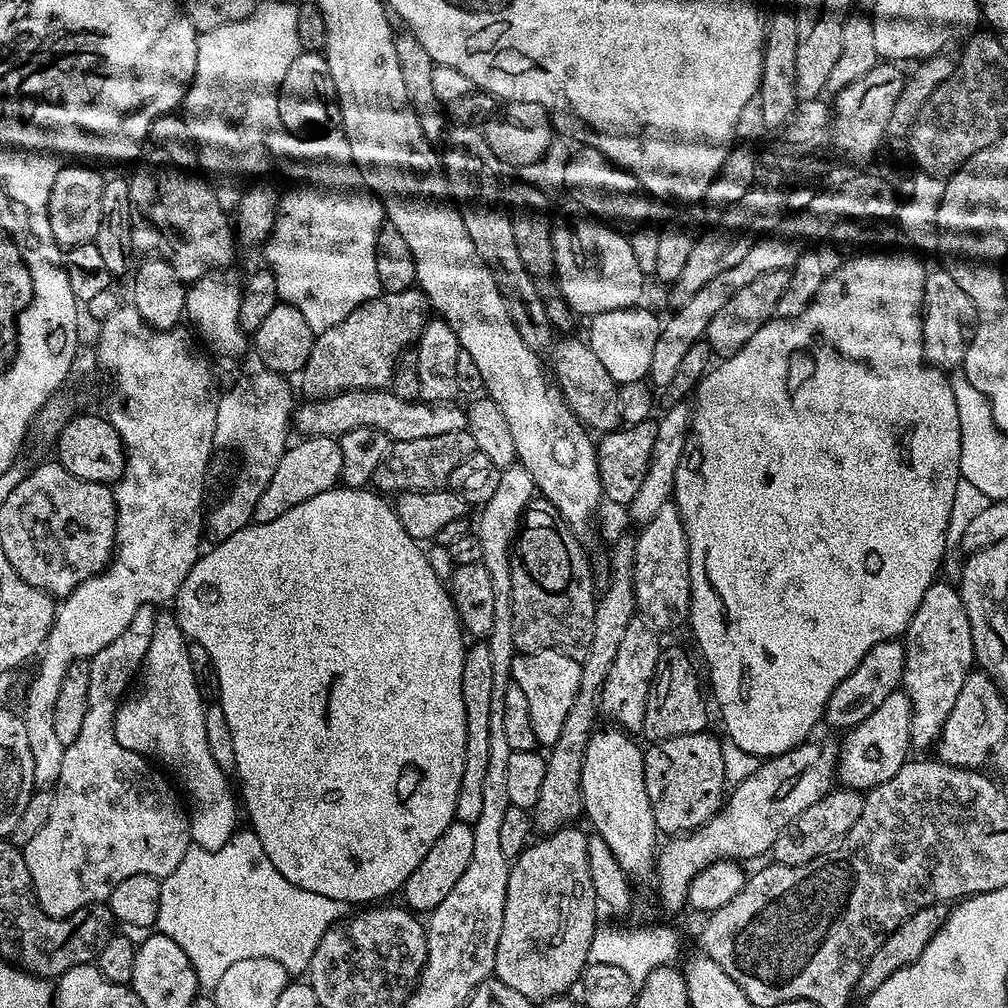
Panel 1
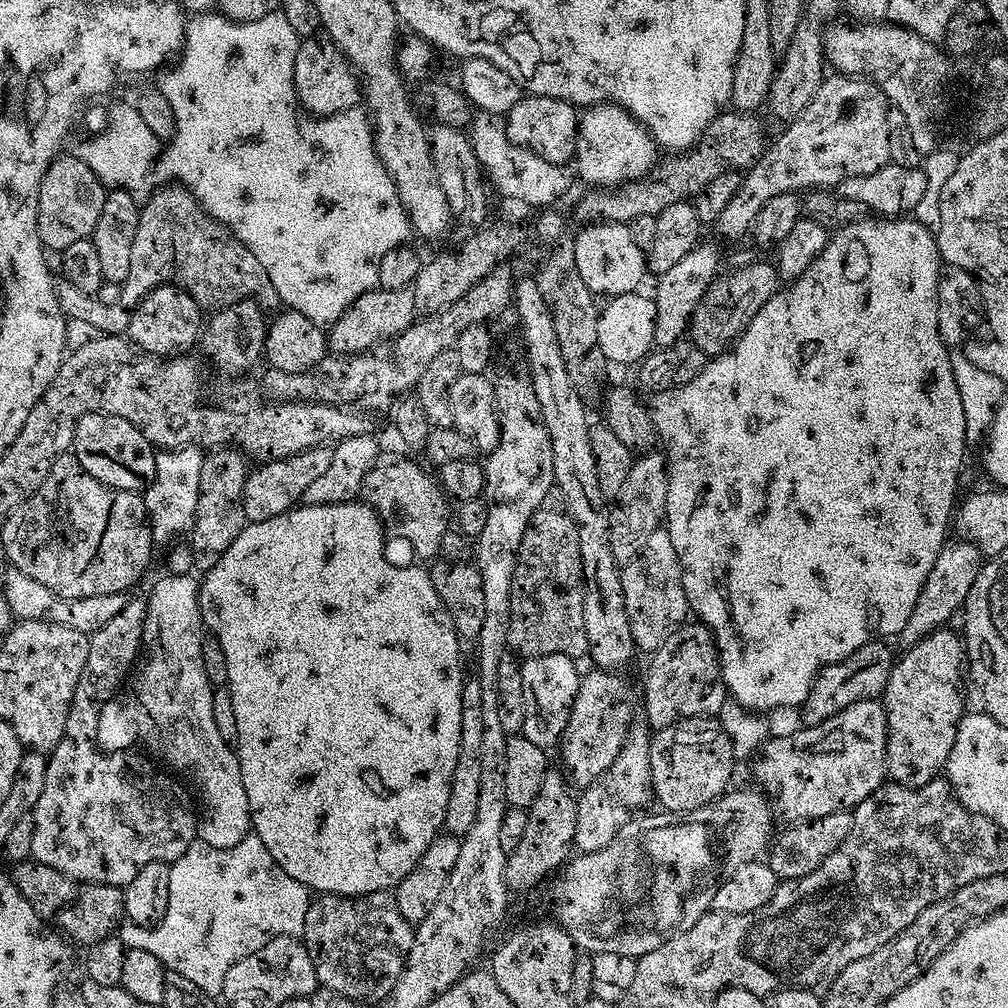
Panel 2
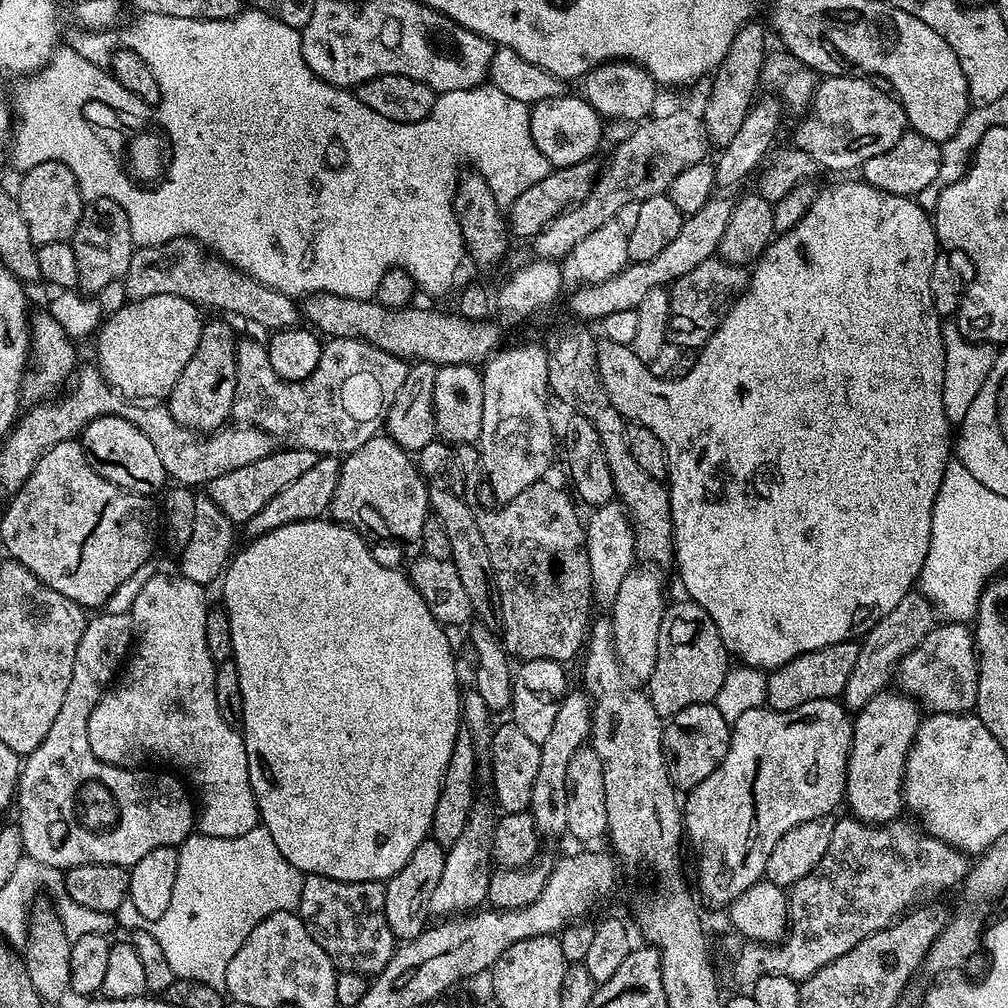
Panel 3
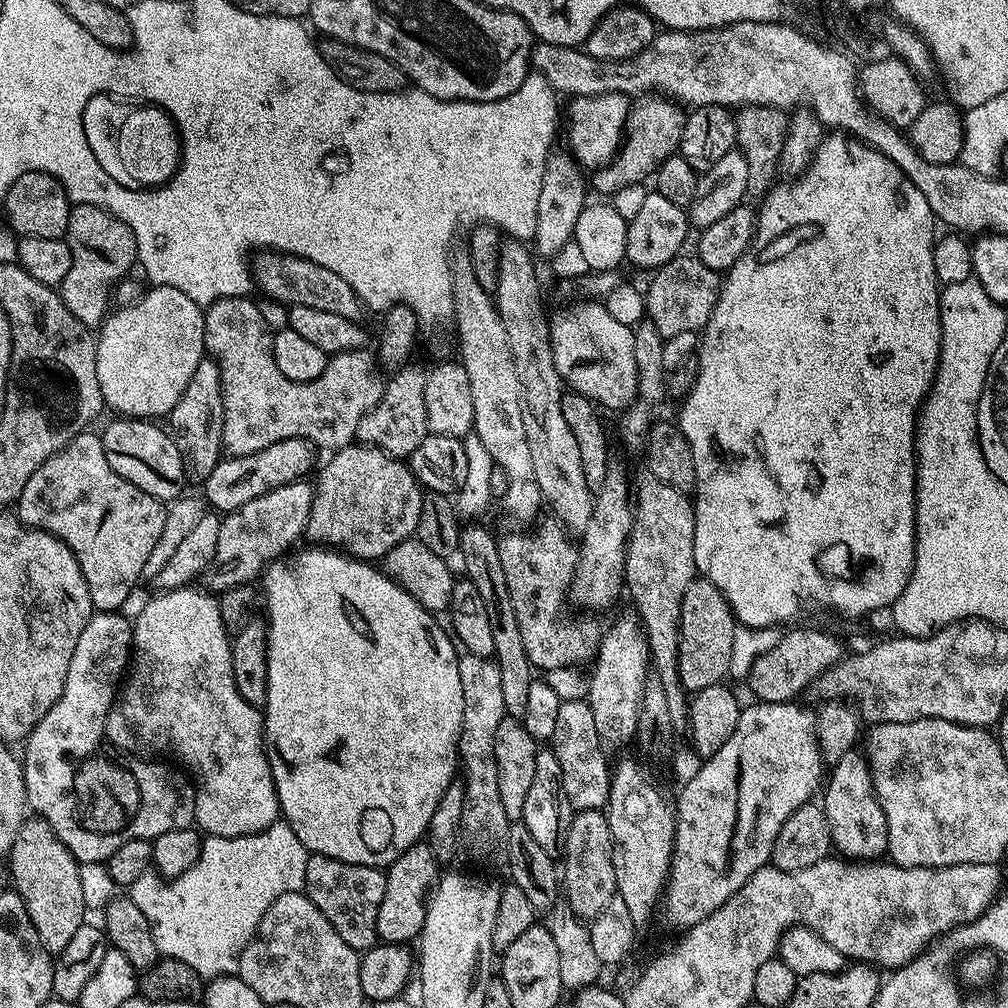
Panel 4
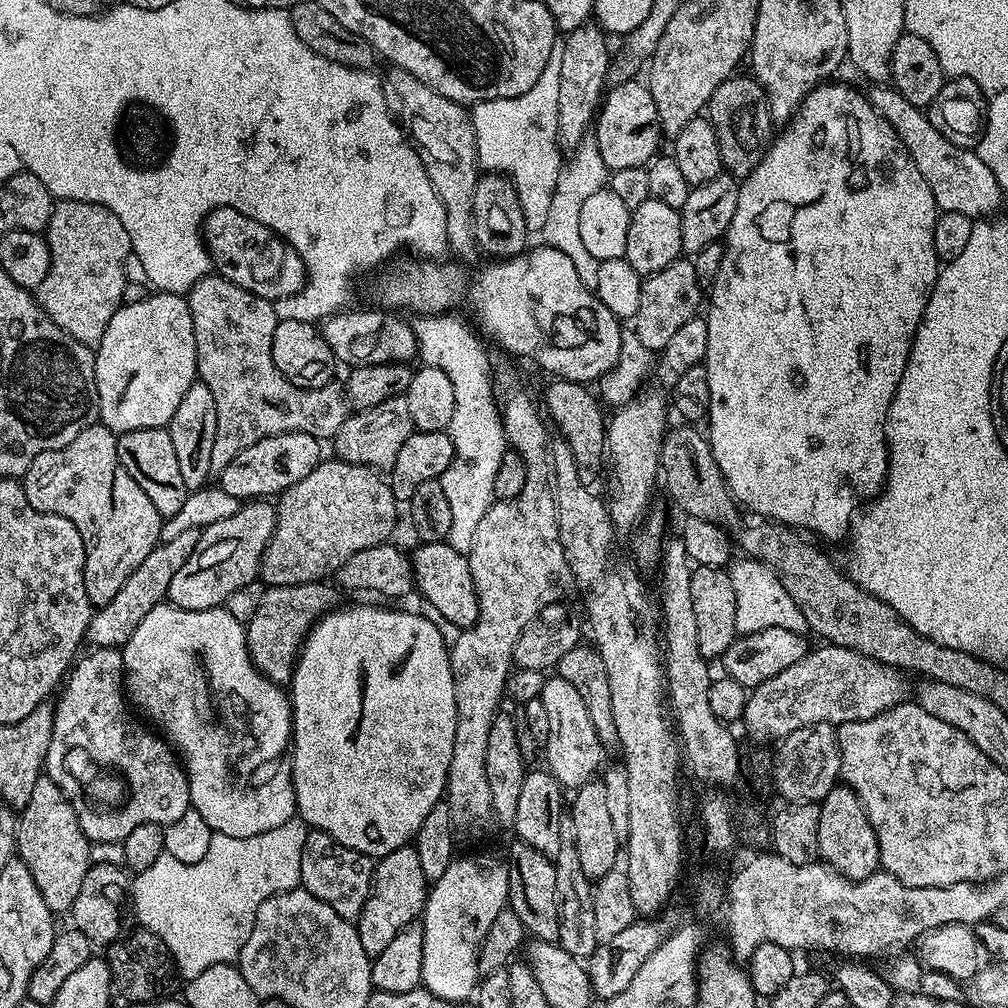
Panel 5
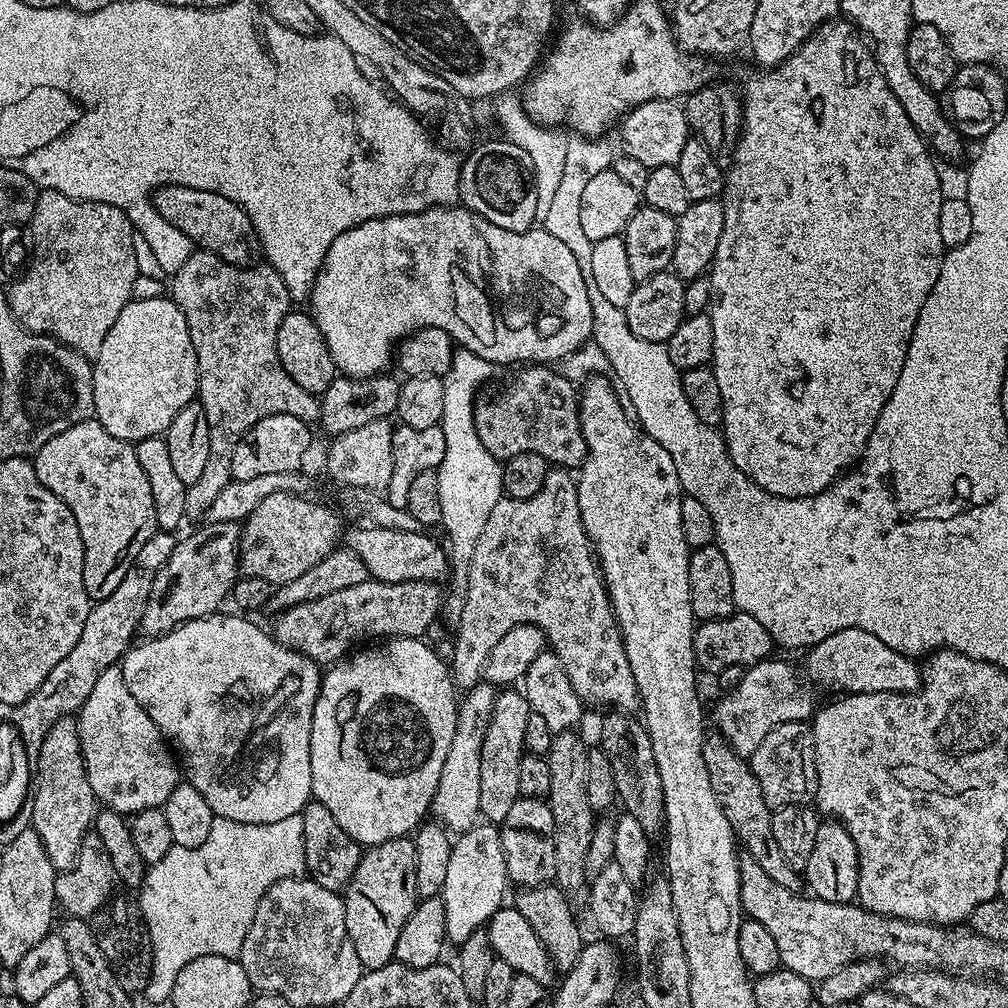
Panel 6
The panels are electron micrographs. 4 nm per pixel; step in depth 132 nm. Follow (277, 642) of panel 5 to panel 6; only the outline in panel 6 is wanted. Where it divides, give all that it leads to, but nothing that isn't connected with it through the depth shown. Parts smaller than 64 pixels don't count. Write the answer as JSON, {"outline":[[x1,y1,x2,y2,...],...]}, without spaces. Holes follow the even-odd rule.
{"outline":[[370,578,362,586,349,586,347,590,337,590,335,594,326,594,326,598,302,602,279,613,275,617,274,635,280,643,295,648,317,664,331,666,345,659,347,648,355,640,380,642,401,636,423,637,440,612,440,587,431,580,383,584]]}

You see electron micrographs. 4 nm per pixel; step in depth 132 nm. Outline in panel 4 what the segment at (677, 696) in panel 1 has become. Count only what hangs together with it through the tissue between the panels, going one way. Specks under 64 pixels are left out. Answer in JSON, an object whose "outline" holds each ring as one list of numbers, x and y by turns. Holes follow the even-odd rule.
{"outline":[[703,578,692,580,690,586,686,586,686,594,682,594,680,615,678,674,684,689,695,694,706,690,706,686,721,683,729,675,733,641,737,637,738,621,718,586]]}

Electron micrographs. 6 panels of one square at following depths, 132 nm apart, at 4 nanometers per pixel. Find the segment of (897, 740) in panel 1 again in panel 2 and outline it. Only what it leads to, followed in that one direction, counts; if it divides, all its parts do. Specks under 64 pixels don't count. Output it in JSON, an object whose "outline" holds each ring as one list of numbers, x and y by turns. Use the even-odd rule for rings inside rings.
{"outline":[[879,699,854,702,854,706,846,706,846,710,826,718,826,722,800,726,797,732,792,732,789,736,775,736,764,740,755,757,755,783,767,793,775,811,779,815,781,812,786,818,785,821,799,822,822,818,826,814,851,812,885,783,884,759,888,727,884,706]]}

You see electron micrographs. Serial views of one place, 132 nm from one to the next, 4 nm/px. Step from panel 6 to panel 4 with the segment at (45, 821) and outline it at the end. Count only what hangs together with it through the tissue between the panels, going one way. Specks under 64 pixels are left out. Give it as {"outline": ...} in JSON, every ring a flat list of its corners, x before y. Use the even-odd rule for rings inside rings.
{"outline":[[39,818,25,819,20,836,14,838,14,846,8,851,6,863,11,887,22,898,42,946,53,954,66,950,70,938,74,938,74,930,86,920,81,865,53,834,52,827]]}

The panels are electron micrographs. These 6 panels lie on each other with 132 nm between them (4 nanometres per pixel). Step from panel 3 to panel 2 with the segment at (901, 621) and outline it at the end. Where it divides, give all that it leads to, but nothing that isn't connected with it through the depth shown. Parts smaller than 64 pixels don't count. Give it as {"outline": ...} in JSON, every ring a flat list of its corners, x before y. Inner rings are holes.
{"outline":[[963,538,954,540,945,543,944,549,938,554,938,562,934,562,934,570,930,570,926,582,922,582,922,594,918,594,918,602,910,618,906,618,906,626,902,626,898,633,901,645,917,644,923,636,929,636,937,628,947,625,948,619,963,609,964,600,970,594,970,586,974,586,974,578,978,578,980,573,982,553,975,544]]}

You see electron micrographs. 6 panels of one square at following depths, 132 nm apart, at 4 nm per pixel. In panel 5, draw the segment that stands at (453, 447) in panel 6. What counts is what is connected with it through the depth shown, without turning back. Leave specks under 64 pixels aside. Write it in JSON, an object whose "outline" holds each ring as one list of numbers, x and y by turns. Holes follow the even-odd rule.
{"outline":[[420,314,415,319,411,325,419,344,419,359,427,367,445,371,454,385,454,415,446,429,450,442,454,442,454,458,439,481,450,502,450,534,446,543,467,554,474,546,478,522,486,518,496,500,494,478,506,451,501,405,494,387,494,364,488,361,488,354,480,345,481,337,475,331,472,333,456,314]]}

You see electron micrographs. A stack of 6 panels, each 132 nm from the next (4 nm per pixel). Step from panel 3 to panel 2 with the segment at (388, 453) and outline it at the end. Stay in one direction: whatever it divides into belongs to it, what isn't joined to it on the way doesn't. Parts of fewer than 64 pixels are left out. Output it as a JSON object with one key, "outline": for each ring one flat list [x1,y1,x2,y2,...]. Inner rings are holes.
{"outline":[[377,456,376,464,364,479,362,500,375,510,389,533,397,532,410,547,416,548,422,559,431,561,431,556,439,553,442,534,450,531,450,500,437,479,423,472,414,461,404,456]]}

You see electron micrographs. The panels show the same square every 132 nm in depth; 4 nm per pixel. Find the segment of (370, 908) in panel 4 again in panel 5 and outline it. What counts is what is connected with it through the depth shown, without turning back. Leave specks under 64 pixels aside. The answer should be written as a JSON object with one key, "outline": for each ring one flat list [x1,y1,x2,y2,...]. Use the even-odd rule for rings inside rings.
{"outline":[[309,831,306,846,302,846,300,887,314,894,314,898,322,898,334,914,353,922,360,919,360,911,372,889,373,871,373,857,342,846,342,842,330,838,330,834]]}

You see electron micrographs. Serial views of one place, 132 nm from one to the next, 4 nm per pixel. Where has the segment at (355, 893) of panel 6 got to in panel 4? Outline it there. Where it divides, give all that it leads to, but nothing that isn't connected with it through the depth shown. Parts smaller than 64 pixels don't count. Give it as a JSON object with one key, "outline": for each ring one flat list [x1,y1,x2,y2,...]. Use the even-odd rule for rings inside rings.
{"outline":[[426,842,410,846,410,850,406,850,395,862,387,865,386,894,382,894,382,906,378,906,378,918,376,919,376,934,383,943,407,945,419,937,426,922,429,899,441,875,442,865,440,861,434,858,434,854]]}

